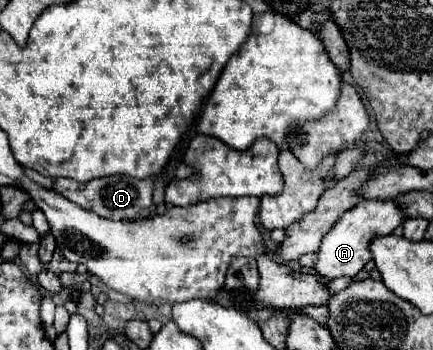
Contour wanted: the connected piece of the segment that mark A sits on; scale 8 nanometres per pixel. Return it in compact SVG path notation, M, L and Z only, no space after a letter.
M363 199L355 209L347 211L323 237L323 243L319 247L319 261L315 263L317 273L327 279L357 275L371 259L371 239L375 239L375 235L391 235L405 219L407 215L397 199Z

